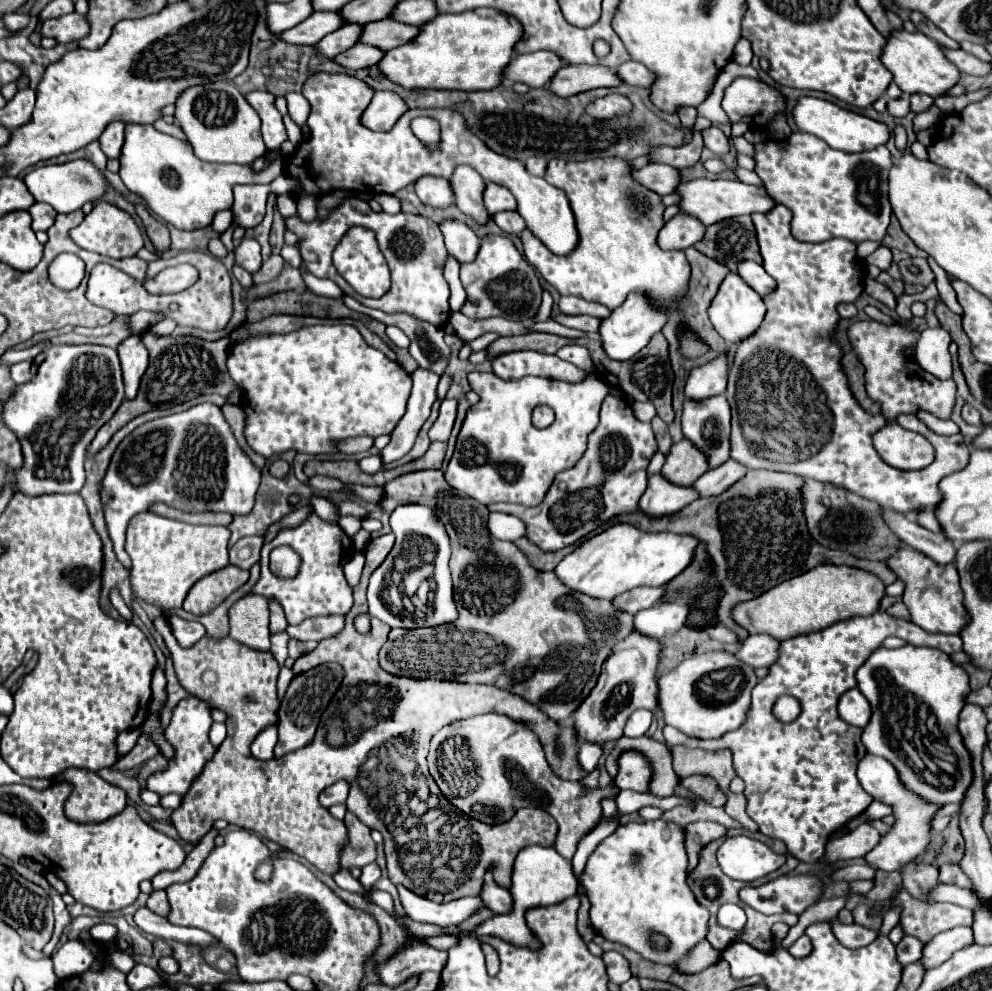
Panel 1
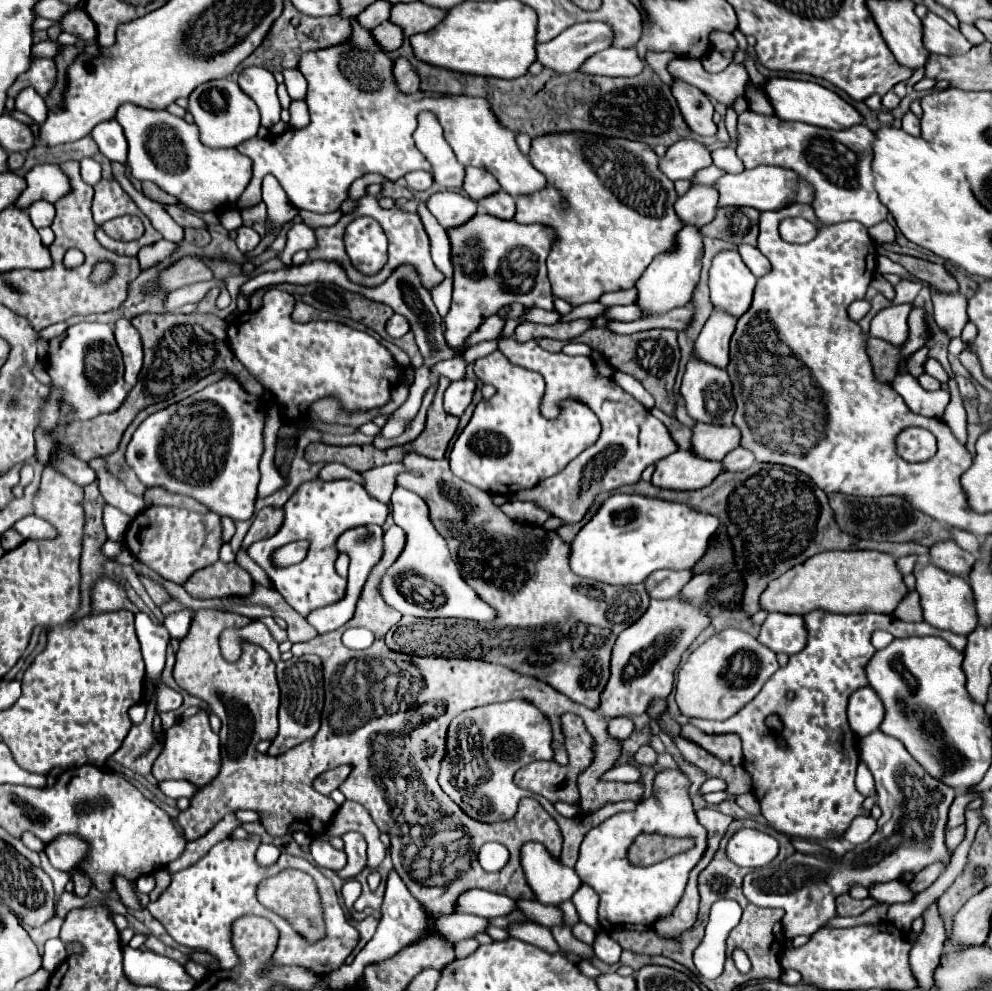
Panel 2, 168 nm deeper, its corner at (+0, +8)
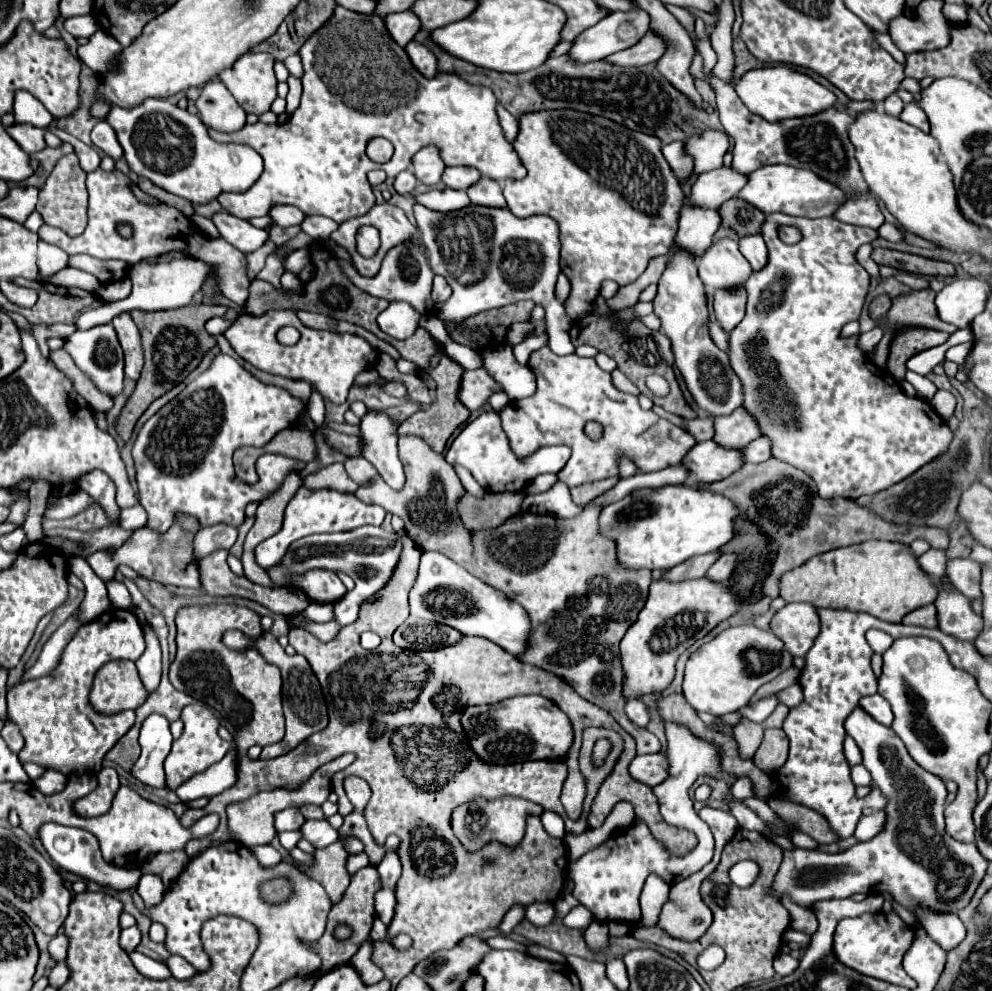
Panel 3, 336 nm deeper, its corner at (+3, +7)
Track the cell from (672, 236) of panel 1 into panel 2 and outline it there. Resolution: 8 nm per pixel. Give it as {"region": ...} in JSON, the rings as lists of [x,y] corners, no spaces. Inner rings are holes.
{"region":[[[694,184],[684,196],[678,198],[674,208],[684,224],[696,224],[702,228],[716,216],[718,190],[714,184]]]}

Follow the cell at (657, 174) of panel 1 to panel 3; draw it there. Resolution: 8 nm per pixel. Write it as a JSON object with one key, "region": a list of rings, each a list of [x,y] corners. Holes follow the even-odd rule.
{"region":[[[703,131],[685,141],[685,153],[693,157],[693,175],[719,169],[723,165],[723,155],[729,149],[729,137],[719,131]]]}

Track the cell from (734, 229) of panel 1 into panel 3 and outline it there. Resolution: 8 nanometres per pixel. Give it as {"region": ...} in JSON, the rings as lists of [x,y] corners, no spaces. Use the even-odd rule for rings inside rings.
{"region":[[[737,197],[725,201],[719,207],[719,213],[721,213],[721,225],[735,229],[739,237],[757,235],[761,229],[761,223],[765,221],[765,215],[759,209],[755,209],[753,205]]]}

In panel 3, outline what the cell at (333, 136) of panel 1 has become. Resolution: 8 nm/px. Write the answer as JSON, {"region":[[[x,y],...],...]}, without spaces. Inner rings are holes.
{"region":[[[337,7],[337,9],[335,9],[335,15],[329,19],[329,23],[323,25],[315,35],[311,35],[311,37],[305,41],[305,45],[299,49],[299,55],[301,55],[303,69],[305,69],[305,75],[303,75],[303,79],[301,79],[301,81],[303,81],[303,95],[301,95],[301,105],[299,105],[299,109],[289,117],[287,123],[283,123],[283,125],[265,125],[265,123],[259,121],[259,123],[255,123],[255,125],[245,125],[245,127],[243,127],[241,131],[237,131],[237,133],[217,133],[217,131],[211,131],[211,129],[209,129],[209,135],[211,135],[215,141],[219,141],[219,143],[241,143],[241,145],[249,145],[249,147],[255,149],[255,151],[263,157],[263,161],[265,161],[265,171],[261,173],[261,177],[255,181],[253,187],[249,187],[249,189],[243,191],[243,193],[221,193],[221,197],[217,197],[217,201],[221,203],[221,207],[223,207],[227,213],[231,213],[231,215],[235,215],[235,217],[241,217],[241,219],[263,217],[263,215],[267,215],[267,211],[271,209],[271,205],[287,203],[287,205],[299,207],[305,215],[323,215],[323,217],[329,217],[329,219],[333,219],[333,221],[343,223],[343,221],[347,221],[347,219],[351,219],[351,217],[365,215],[365,213],[371,209],[371,205],[375,203],[375,195],[373,195],[371,185],[369,185],[369,181],[367,181],[367,173],[369,173],[369,171],[373,171],[373,169],[383,169],[389,177],[397,177],[397,173],[401,173],[401,171],[405,171],[405,169],[411,167],[413,155],[415,155],[423,145],[431,145],[431,143],[437,145],[437,147],[441,149],[443,161],[445,161],[447,165],[451,165],[451,167],[453,167],[453,165],[469,165],[469,167],[479,169],[483,177],[489,177],[489,179],[493,179],[493,181],[507,181],[507,179],[523,179],[523,177],[525,177],[527,171],[525,171],[523,163],[519,161],[519,157],[517,157],[513,145],[505,139],[503,129],[501,129],[501,125],[499,125],[499,117],[497,117],[497,99],[495,99],[493,91],[487,89],[487,87],[473,87],[473,85],[469,85],[467,81],[459,79],[457,75],[447,75],[447,73],[441,75],[441,77],[425,79],[425,77],[419,75],[417,69],[411,65],[407,53],[389,37],[389,33],[385,31],[383,19],[379,19],[379,17],[375,17],[375,15],[359,15],[359,13],[347,11],[347,9],[343,9],[343,7]],[[373,137],[385,137],[385,139],[389,139],[389,141],[393,143],[395,153],[393,153],[391,161],[379,165],[379,163],[375,163],[375,161],[371,161],[371,159],[367,157],[367,151],[365,151],[365,149],[367,149],[367,143],[369,143]]]}

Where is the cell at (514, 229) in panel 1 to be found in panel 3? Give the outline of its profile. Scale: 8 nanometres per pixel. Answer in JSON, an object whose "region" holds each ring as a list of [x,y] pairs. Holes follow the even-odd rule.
{"region":[[[483,177],[479,183],[471,185],[467,189],[467,195],[471,199],[471,203],[475,205],[485,205],[485,207],[497,207],[497,209],[505,209],[505,197],[501,193],[501,185],[493,179]]]}

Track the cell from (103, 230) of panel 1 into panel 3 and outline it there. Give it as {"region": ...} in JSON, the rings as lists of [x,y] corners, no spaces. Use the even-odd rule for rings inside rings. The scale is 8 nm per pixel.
{"region":[[[97,169],[97,171],[89,173],[89,177],[87,177],[87,189],[89,189],[89,209],[87,209],[89,223],[87,223],[87,229],[79,237],[67,237],[61,229],[43,225],[37,231],[37,235],[43,241],[61,247],[69,255],[87,253],[87,255],[97,257],[97,259],[121,259],[121,261],[127,261],[129,265],[135,265],[137,261],[141,261],[145,257],[155,257],[155,255],[167,253],[167,251],[181,249],[189,257],[203,259],[203,261],[215,265],[217,285],[213,287],[213,279],[207,279],[205,301],[209,301],[215,291],[223,291],[223,295],[227,299],[231,299],[233,303],[237,303],[239,311],[245,313],[245,301],[247,301],[247,295],[249,295],[247,293],[249,279],[245,275],[245,255],[221,237],[219,239],[209,239],[203,233],[197,233],[187,217],[183,217],[177,209],[173,209],[165,203],[161,203],[159,207],[149,207],[149,205],[139,203],[135,199],[135,195],[131,193],[129,183],[131,183],[129,177],[125,177],[119,169],[115,169],[111,173],[105,173],[103,169]],[[117,223],[131,223],[133,225],[133,235],[129,239],[119,237],[117,231],[115,231]],[[241,279],[245,279],[245,291],[231,291],[231,287],[235,287],[233,283],[241,283]]]}

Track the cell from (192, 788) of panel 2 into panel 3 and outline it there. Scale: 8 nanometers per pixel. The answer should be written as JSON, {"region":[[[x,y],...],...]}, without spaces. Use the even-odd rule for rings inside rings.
{"region":[[[231,749],[219,763],[211,765],[203,773],[197,773],[197,777],[191,777],[189,781],[181,783],[175,789],[175,793],[183,803],[199,797],[213,797],[223,789],[231,787],[235,779],[237,779],[237,755]]]}

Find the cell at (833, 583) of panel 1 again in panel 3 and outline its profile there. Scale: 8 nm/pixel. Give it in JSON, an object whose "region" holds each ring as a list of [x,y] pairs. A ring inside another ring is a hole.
{"region":[[[869,541],[869,543],[859,543],[853,547],[841,547],[841,549],[821,553],[805,561],[805,565],[791,569],[789,573],[785,573],[785,577],[781,577],[779,597],[785,599],[785,603],[811,603],[813,607],[865,611],[869,615],[875,615],[877,619],[899,623],[901,617],[907,615],[909,611],[933,603],[937,591],[933,587],[933,579],[919,569],[917,559],[911,555],[907,545],[891,543],[891,541]]]}

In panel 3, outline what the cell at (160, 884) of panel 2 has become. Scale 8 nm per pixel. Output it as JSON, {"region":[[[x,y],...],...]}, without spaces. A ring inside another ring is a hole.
{"region":[[[175,851],[175,853],[157,853],[147,859],[147,863],[141,867],[143,873],[157,875],[165,889],[175,881],[175,877],[185,869],[189,863],[189,857],[185,851]]]}

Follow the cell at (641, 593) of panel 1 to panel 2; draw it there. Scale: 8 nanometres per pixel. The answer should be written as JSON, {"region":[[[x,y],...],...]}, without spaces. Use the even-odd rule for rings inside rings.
{"region":[[[686,568],[686,570],[656,570],[652,576],[648,576],[646,588],[648,588],[648,594],[652,598],[660,598],[660,600],[674,598],[690,582],[692,576],[694,576],[692,568]]]}

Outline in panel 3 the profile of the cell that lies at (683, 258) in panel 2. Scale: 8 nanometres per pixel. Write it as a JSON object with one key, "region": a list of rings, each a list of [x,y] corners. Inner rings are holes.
{"region":[[[685,205],[681,209],[681,219],[679,219],[679,231],[673,239],[671,253],[681,245],[681,249],[689,249],[689,253],[697,253],[697,259],[705,249],[711,245],[711,239],[715,231],[721,225],[721,217],[717,209],[701,209],[701,207],[691,207]]]}

